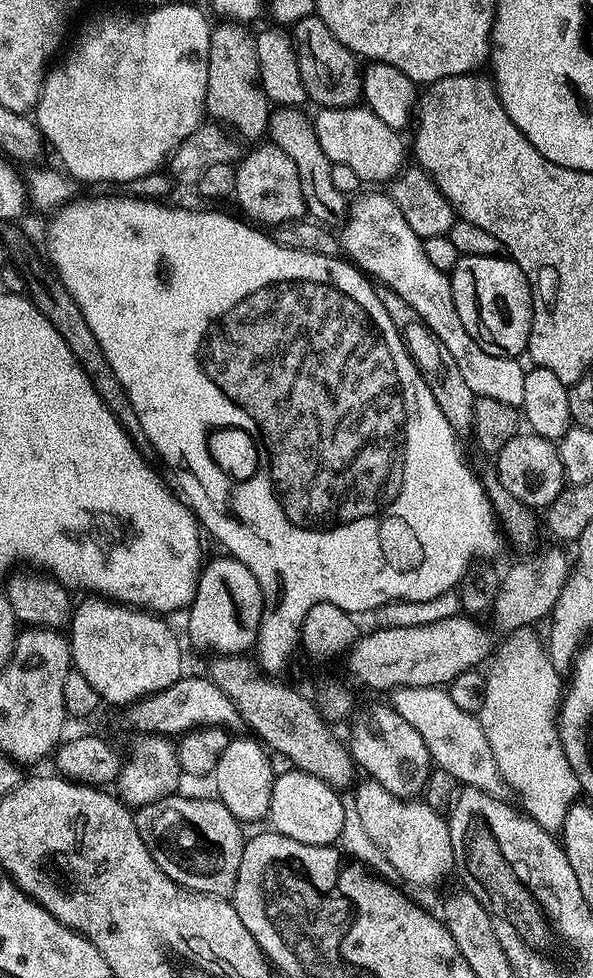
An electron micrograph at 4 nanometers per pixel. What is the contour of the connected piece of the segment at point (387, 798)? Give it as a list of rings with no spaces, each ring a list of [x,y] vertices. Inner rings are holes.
[[[371,778],[361,779],[355,788],[354,795],[358,815],[362,817],[362,827],[381,848],[382,854],[386,854],[390,866],[398,870],[403,883],[432,884],[447,870],[449,872],[453,867],[450,830],[448,820],[440,817],[443,815],[437,809],[425,804],[420,798],[390,794],[386,786]]]

